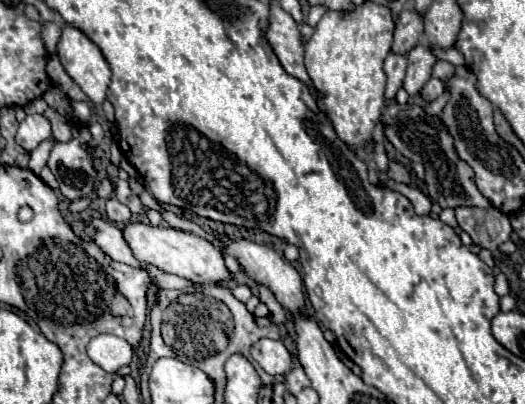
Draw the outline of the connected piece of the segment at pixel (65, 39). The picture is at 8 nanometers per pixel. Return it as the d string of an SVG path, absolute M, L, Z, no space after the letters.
M64 26L58 56L68 76L82 88L82 92L94 102L102 104L110 86L110 68L100 48L78 28Z

